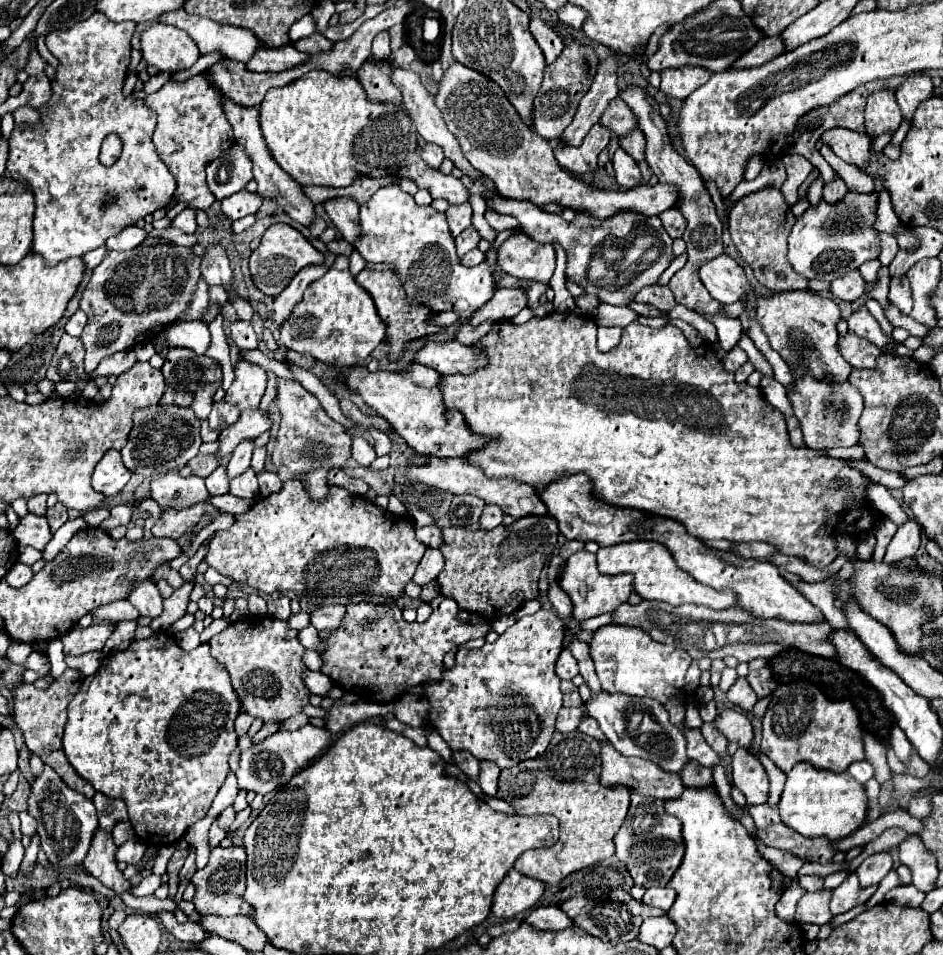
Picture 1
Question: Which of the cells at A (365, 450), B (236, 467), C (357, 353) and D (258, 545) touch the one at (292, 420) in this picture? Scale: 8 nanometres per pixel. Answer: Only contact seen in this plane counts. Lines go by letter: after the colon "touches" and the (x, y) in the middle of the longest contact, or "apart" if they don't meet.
A: touches (350, 447)
B: apart
C: apart
D: touches (311, 494)

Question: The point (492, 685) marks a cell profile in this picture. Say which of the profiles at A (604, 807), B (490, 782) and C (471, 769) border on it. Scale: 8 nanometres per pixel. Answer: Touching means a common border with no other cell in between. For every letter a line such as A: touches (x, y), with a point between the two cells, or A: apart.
A: touches (532, 758)
B: touches (491, 761)
C: touches (469, 753)

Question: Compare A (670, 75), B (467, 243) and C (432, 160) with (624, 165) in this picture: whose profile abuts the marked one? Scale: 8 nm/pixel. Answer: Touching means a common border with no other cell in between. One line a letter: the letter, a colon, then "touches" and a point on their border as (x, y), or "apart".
A: apart
B: apart
C: apart

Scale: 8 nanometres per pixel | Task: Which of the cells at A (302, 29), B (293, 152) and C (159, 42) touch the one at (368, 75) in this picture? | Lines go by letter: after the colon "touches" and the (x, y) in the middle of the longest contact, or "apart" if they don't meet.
A: apart
B: touches (375, 100)
C: apart

